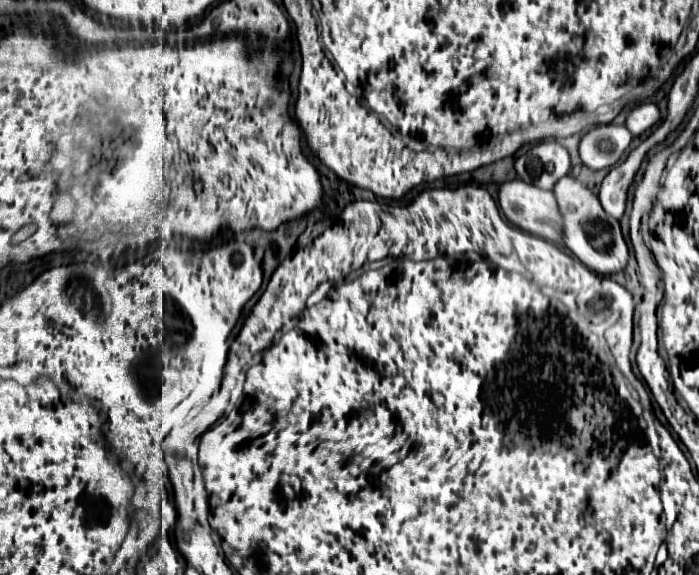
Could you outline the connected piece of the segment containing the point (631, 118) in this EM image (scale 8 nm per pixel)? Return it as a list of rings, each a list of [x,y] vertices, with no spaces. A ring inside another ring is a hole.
[[[640,103],[636,105],[628,117],[626,117],[626,127],[632,135],[642,135],[646,129],[650,129],[656,121],[660,119],[660,111],[654,103]]]

